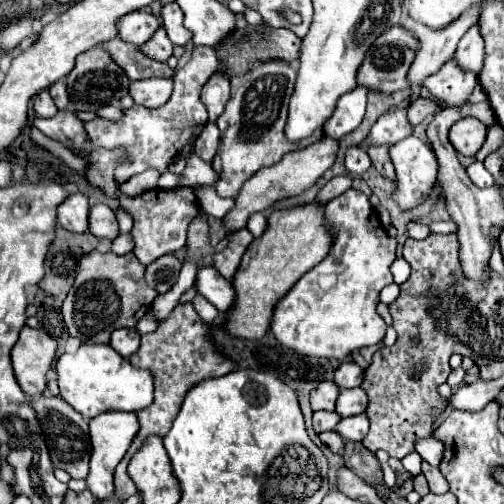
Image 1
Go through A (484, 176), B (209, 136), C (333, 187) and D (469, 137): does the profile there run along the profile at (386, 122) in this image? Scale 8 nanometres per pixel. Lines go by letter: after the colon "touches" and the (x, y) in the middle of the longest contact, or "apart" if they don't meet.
A: apart
B: apart
C: apart
D: apart

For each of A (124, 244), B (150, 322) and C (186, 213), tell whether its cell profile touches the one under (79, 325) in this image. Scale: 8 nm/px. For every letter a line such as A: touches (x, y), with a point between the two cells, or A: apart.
A: touches (118, 253)
B: touches (142, 317)
C: touches (138, 260)

